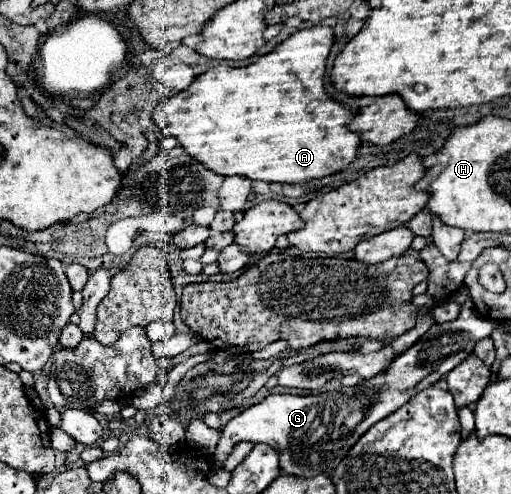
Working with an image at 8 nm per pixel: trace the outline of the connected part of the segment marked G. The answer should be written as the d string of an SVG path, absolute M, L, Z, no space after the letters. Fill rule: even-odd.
M463 285L463 293L465 303L461 305L459 319L453 319L451 323L435 323L425 333L425 341L417 341L401 355L395 355L387 369L373 379L361 381L347 391L339 389L321 395L269 395L261 403L243 409L223 427L215 459L221 463L235 443L251 441L267 443L279 453L281 473L297 477L333 473L347 451L371 425L397 411L419 391L435 385L467 355L471 355L475 341L491 335L495 323L491 319L483 319L475 311L467 285Z

